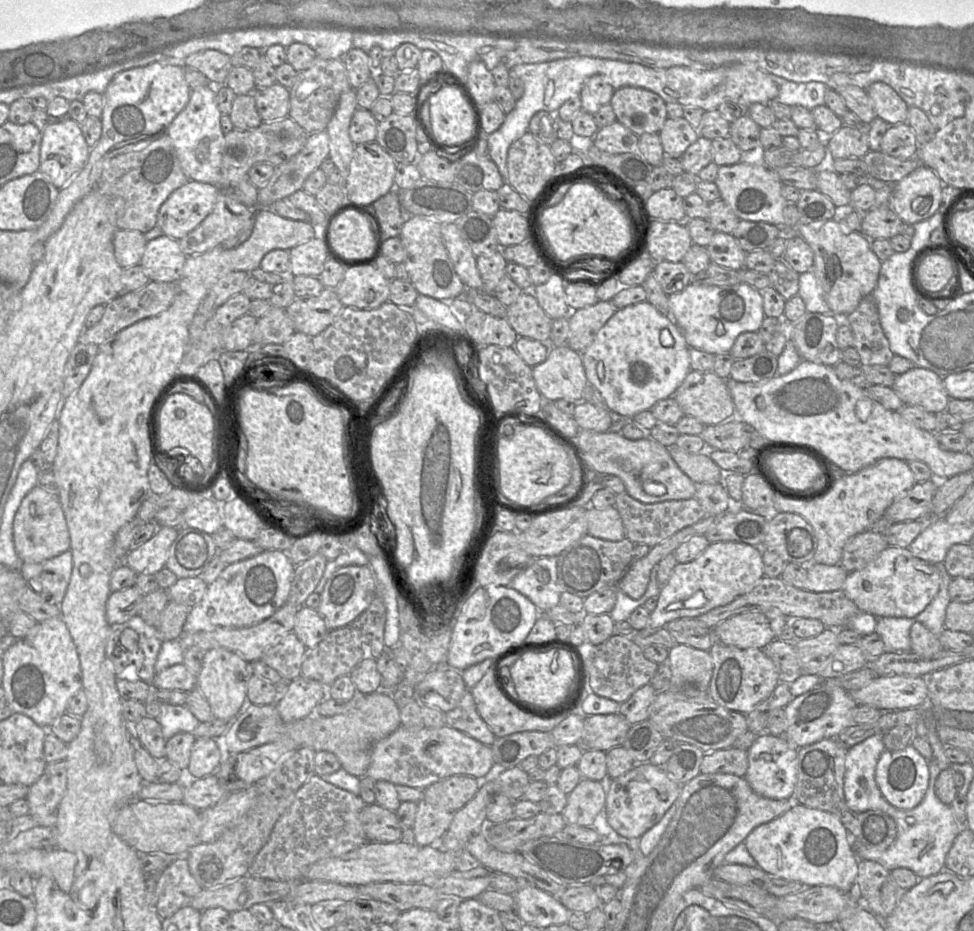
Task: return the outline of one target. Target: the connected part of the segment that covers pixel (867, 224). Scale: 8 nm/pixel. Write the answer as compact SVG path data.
M890 207L872 208L863 214L860 232L870 240L891 239L901 233L902 224Z

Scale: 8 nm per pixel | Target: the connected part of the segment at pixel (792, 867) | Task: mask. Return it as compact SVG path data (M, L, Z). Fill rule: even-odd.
M794 801L794 806L777 818L756 827L745 845L759 868L771 877L800 882L805 886L830 886L849 893L856 882L858 858L841 820L833 813Z

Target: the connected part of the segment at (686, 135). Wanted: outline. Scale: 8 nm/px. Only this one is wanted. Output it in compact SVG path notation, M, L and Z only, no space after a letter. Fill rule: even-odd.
M683 117L676 119L668 118L659 132L665 156L679 159L699 136L698 130L693 128Z

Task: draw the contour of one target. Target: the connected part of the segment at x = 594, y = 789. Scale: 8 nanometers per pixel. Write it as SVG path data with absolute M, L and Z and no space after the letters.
M582 778L567 795L567 804L561 813L566 824L591 827L605 806L606 796L606 782Z

